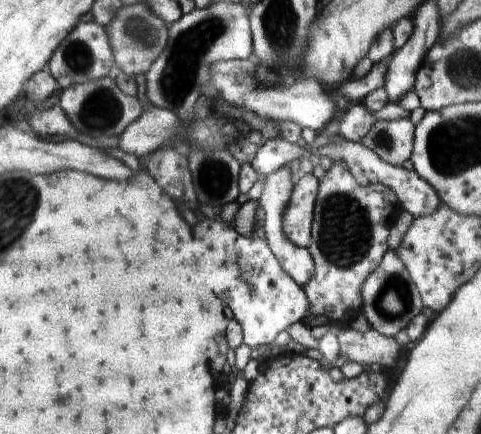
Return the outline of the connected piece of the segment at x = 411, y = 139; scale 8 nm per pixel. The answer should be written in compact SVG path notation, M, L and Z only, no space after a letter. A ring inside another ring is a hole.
M399 118L393 122L375 122L369 136L361 138L359 144L375 150L385 162L403 166L411 160L415 150L415 132L417 126L409 118Z

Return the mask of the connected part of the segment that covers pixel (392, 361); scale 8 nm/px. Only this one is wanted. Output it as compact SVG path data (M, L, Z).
M345 328L339 334L341 340L341 356L357 362L357 364L381 364L381 368L393 368L401 358L401 342L397 338L389 338L377 330L369 330L365 334Z

